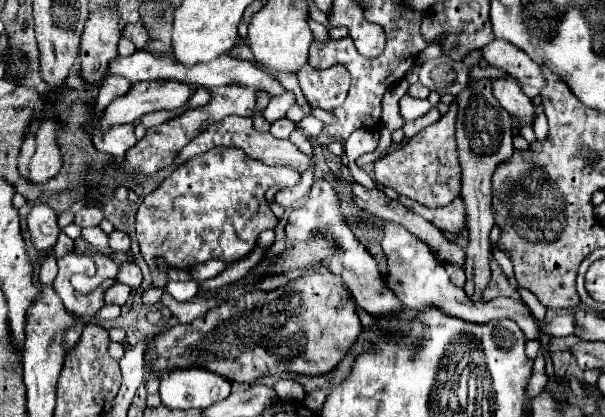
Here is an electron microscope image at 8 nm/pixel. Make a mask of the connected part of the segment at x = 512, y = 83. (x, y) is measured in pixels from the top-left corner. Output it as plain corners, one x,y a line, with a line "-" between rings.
491,78
491,88
493,88
493,96
499,102
499,106
521,120
521,136
529,144
533,144
535,134
531,128
531,120
533,120
535,108
531,104
531,100
523,94
517,80
513,80
513,78

